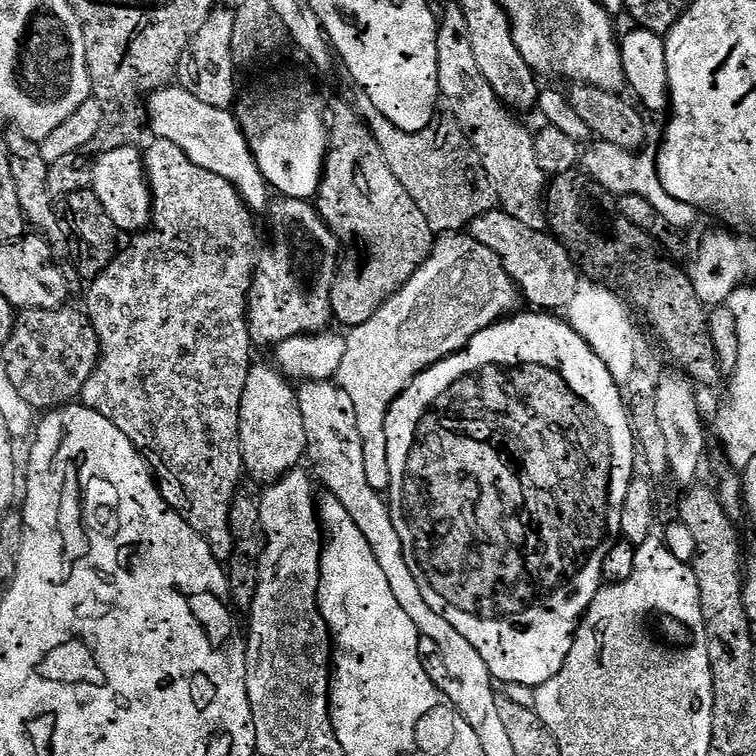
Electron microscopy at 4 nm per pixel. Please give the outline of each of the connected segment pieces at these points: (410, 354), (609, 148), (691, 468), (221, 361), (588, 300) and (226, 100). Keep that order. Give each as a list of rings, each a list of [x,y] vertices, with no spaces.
[[[463,231],[440,234],[435,237],[431,254],[426,262],[422,262],[410,282],[399,288],[376,311],[374,318],[362,322],[362,326],[347,333],[346,354],[342,358],[342,366],[338,366],[334,380],[354,401],[354,414],[358,414],[358,431],[362,433],[362,463],[366,466],[366,478],[376,492],[387,493],[390,486],[386,418],[392,403],[400,397],[402,390],[408,388],[408,383],[419,372],[424,372],[447,356],[453,356],[455,352],[461,352],[470,338],[474,338],[474,334],[515,313],[516,296],[518,298],[516,283],[510,278],[502,258],[498,258],[498,254],[490,250],[490,246],[482,246],[482,242]]]
[[[605,140],[593,141],[592,146],[586,148],[582,154],[582,166],[586,169],[585,173],[595,182],[614,196],[624,194],[638,194],[639,197],[646,198],[648,202],[664,218],[669,219],[674,226],[685,230],[691,229],[690,226],[698,219],[698,213],[689,203],[679,202],[667,193],[662,186],[662,180],[658,178],[657,162],[655,149],[644,148],[640,151],[616,146]]]
[[[680,370],[675,371],[666,373],[664,377],[661,375],[656,381],[658,422],[662,425],[662,435],[666,438],[666,458],[671,479],[688,486],[700,472],[708,438],[704,434],[704,422],[700,418],[700,404],[696,401],[697,385],[691,376]]]
[[[159,138],[151,141],[148,152],[143,153],[144,170],[148,173],[148,184],[152,190],[152,222],[147,230],[133,235],[128,245],[121,247],[116,257],[104,267],[103,272],[91,281],[88,288],[88,308],[86,315],[94,326],[100,343],[100,360],[90,374],[86,386],[78,397],[84,407],[102,413],[122,434],[130,438],[135,448],[140,449],[161,485],[168,484],[170,503],[195,532],[212,548],[217,560],[227,562],[232,558],[232,531],[230,530],[230,506],[238,495],[236,487],[240,476],[245,475],[242,454],[240,453],[240,407],[242,390],[246,390],[246,378],[254,363],[254,345],[248,329],[248,291],[256,274],[258,247],[256,248],[256,224],[254,213],[246,201],[240,197],[236,186],[213,171],[204,170],[186,156],[174,142]]]
[[[588,278],[581,279],[566,309],[568,324],[594,350],[594,354],[606,362],[606,370],[610,370],[616,383],[621,386],[628,381],[630,374],[636,372],[636,355],[640,352],[640,344],[636,341],[636,324],[628,311],[629,305],[609,285]]]
[[[217,7],[202,22],[202,30],[194,34],[194,38],[188,43],[188,49],[180,59],[180,71],[178,73],[179,87],[185,88],[194,98],[206,102],[210,106],[231,109],[237,103],[236,72],[238,66],[232,57],[232,43],[234,42],[234,18],[235,11],[231,7]]]

